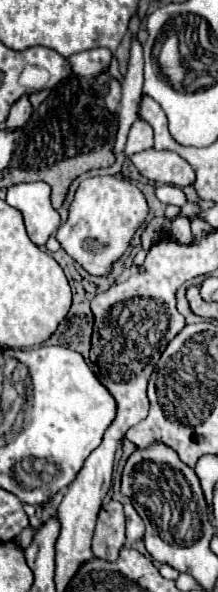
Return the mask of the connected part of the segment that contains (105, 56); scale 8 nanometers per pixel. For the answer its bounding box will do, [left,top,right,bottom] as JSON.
[66,49,112,81]

